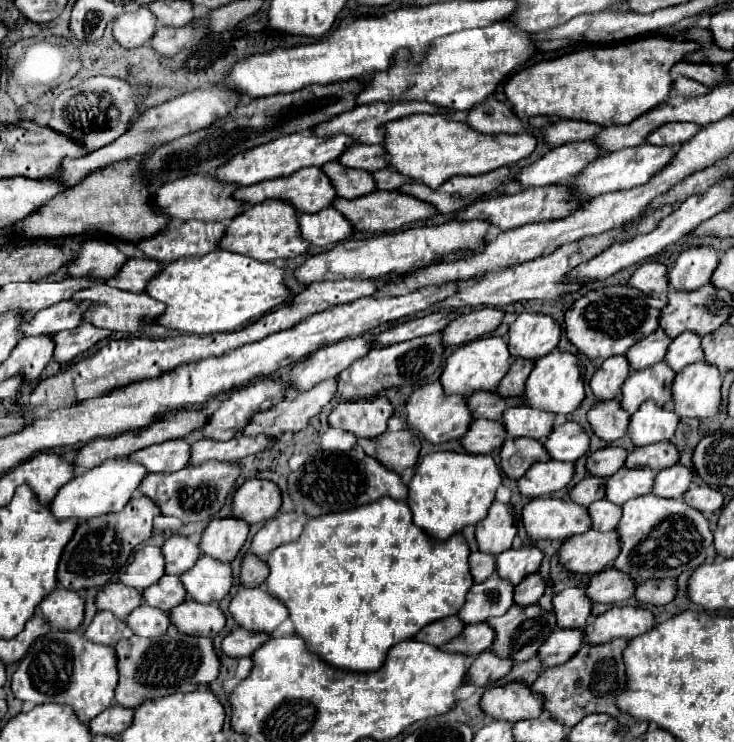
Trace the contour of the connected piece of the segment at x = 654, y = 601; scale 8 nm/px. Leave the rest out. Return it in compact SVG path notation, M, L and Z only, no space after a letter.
M646 580L646 584L640 584L634 592L634 598L642 604L650 606L662 606L672 602L676 596L676 580Z

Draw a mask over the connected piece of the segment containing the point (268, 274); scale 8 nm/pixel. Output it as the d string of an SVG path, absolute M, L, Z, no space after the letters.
M214 250L206 256L182 258L166 264L148 284L146 294L166 304L166 312L158 320L164 328L192 334L234 332L290 300L284 274L286 270L276 264L258 262L228 250Z

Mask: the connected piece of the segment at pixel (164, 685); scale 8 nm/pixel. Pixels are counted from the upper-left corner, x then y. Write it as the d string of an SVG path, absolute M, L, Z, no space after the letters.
M168 626L166 634L158 638L140 638L132 636L120 640L116 646L118 658L118 686L116 686L116 702L124 708L138 708L140 704L170 696L176 692L192 692L208 686L218 676L218 656L214 652L210 638L184 636L174 626Z

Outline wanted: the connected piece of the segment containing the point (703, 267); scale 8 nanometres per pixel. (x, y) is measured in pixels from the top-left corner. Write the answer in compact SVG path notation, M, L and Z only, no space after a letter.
M690 248L684 250L674 266L668 270L668 282L678 292L690 292L710 282L712 272L718 266L718 252L712 248Z

